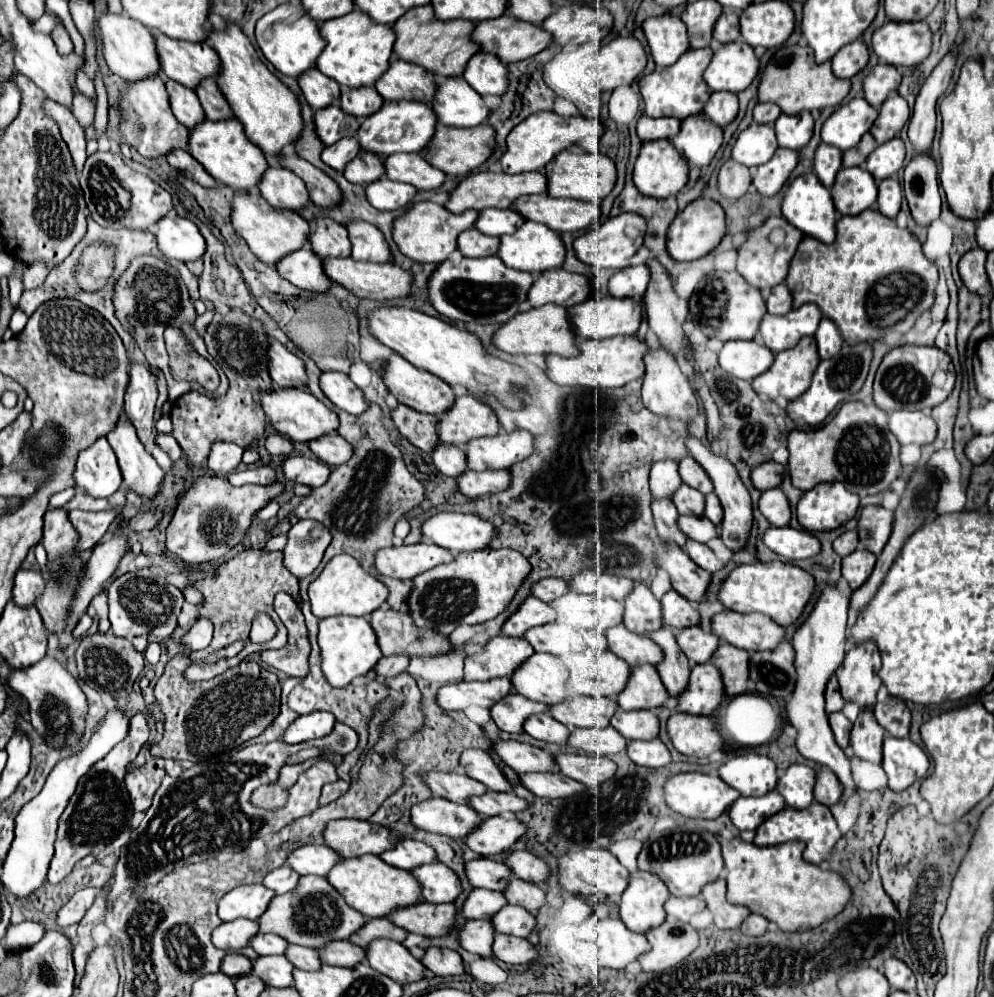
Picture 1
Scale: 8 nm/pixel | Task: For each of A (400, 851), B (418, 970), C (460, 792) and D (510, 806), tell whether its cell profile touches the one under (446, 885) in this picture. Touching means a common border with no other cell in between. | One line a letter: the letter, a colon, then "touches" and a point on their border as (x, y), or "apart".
A: touches (423, 864)
B: apart
C: apart
D: apart

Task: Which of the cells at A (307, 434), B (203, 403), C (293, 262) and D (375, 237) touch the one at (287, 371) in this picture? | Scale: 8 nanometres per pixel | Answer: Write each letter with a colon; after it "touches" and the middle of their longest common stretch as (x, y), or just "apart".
A: touches (290, 387)
B: touches (268, 364)
C: apart
D: apart

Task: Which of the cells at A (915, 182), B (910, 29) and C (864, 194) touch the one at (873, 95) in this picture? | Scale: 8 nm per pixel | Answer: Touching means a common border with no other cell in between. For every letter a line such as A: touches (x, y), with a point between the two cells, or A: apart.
A: apart
B: touches (890, 64)
C: apart

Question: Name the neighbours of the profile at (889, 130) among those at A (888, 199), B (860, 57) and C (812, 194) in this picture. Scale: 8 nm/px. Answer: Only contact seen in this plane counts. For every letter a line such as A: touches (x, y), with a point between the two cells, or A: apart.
A: apart
B: apart
C: apart

